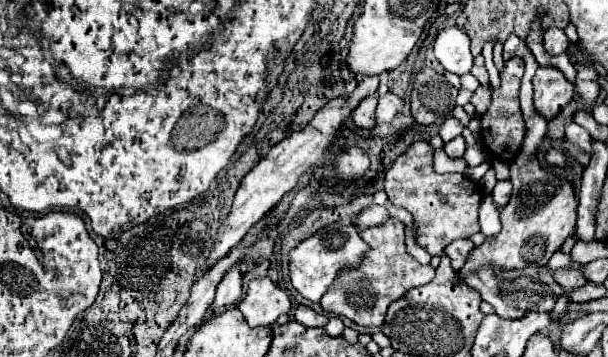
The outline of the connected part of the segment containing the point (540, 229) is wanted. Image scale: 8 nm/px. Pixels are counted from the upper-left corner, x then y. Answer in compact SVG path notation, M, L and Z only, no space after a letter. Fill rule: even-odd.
M532 52L522 60L526 62L526 72L520 88L520 112L526 122L526 138L520 152L516 154L516 160L510 164L514 190L510 202L500 210L500 220L502 220L500 234L494 238L486 238L480 246L474 248L466 266L458 272L460 278L468 272L476 272L480 266L498 266L498 268L524 268L532 264L544 266L550 260L550 256L564 244L564 240L568 236L574 236L576 232L578 200L574 184L566 176L560 176L560 172L540 168L536 160L538 144L546 136L546 118L536 112L532 102L534 94L532 78L534 72L538 70L538 62L534 60Z

